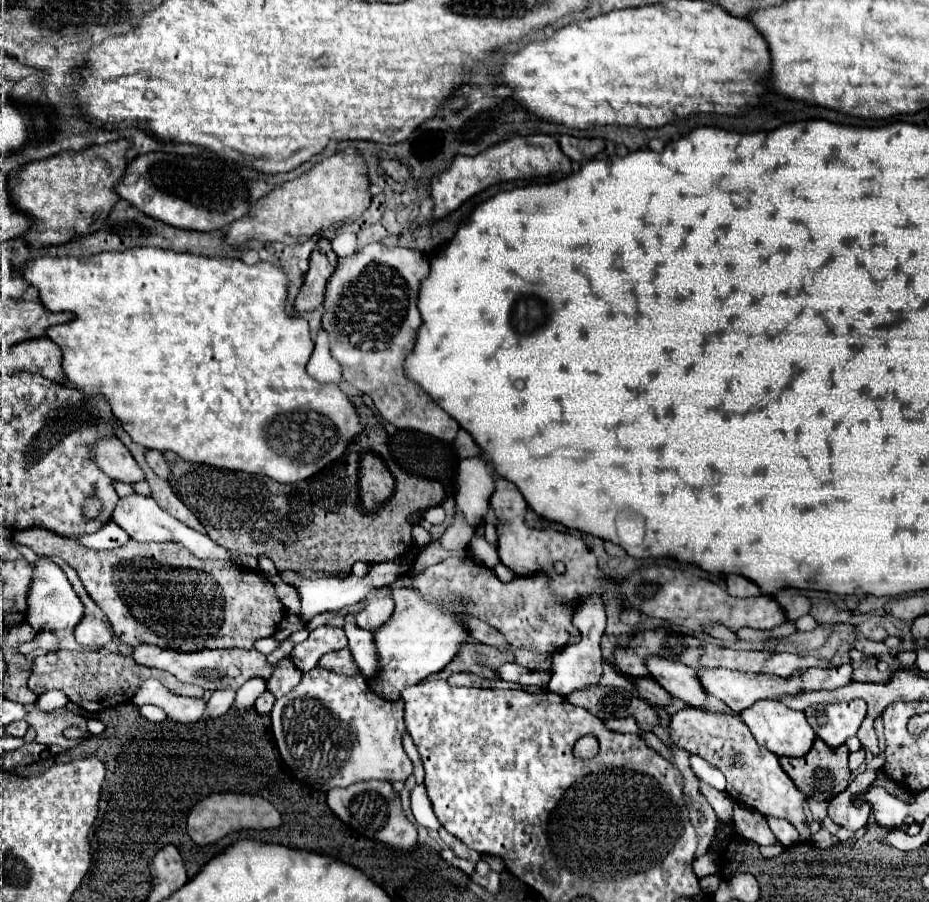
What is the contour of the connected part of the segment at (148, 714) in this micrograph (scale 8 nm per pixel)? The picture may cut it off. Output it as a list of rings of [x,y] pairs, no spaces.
[[[141,705],[139,707],[139,713],[145,719],[149,719],[149,721],[163,721],[165,719],[165,713],[159,707],[155,707],[155,705]]]

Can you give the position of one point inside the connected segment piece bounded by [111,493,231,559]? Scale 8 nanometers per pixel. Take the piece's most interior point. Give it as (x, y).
(141, 517)

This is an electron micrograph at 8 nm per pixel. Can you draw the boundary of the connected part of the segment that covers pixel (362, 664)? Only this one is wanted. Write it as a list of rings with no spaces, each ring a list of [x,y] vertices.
[[[353,615],[345,617],[345,633],[349,639],[349,649],[361,669],[361,673],[367,679],[375,679],[381,673],[379,667],[379,655],[377,655],[377,647],[375,647],[375,639],[369,631],[361,631],[361,627],[353,625]]]

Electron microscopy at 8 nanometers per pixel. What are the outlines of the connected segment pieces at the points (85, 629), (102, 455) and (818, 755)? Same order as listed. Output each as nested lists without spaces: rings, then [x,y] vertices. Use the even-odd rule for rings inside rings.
[[[83,617],[75,627],[75,639],[83,647],[97,647],[107,645],[113,639],[113,631],[109,621],[97,617]]]
[[[117,437],[95,443],[93,457],[95,457],[97,465],[113,481],[121,481],[121,483],[129,483],[129,485],[145,481],[145,473],[141,471],[141,467],[137,465],[137,461],[129,453],[129,449]]]
[[[815,739],[813,749],[799,757],[799,759],[791,759],[791,757],[779,757],[779,763],[783,767],[783,771],[791,777],[791,781],[795,783],[795,787],[807,797],[807,799],[815,799],[815,801],[831,801],[835,795],[839,795],[841,791],[847,789],[849,785],[849,767],[847,767],[847,755],[849,749],[847,745],[841,745],[837,749],[829,749],[825,747],[825,743],[821,739]]]

